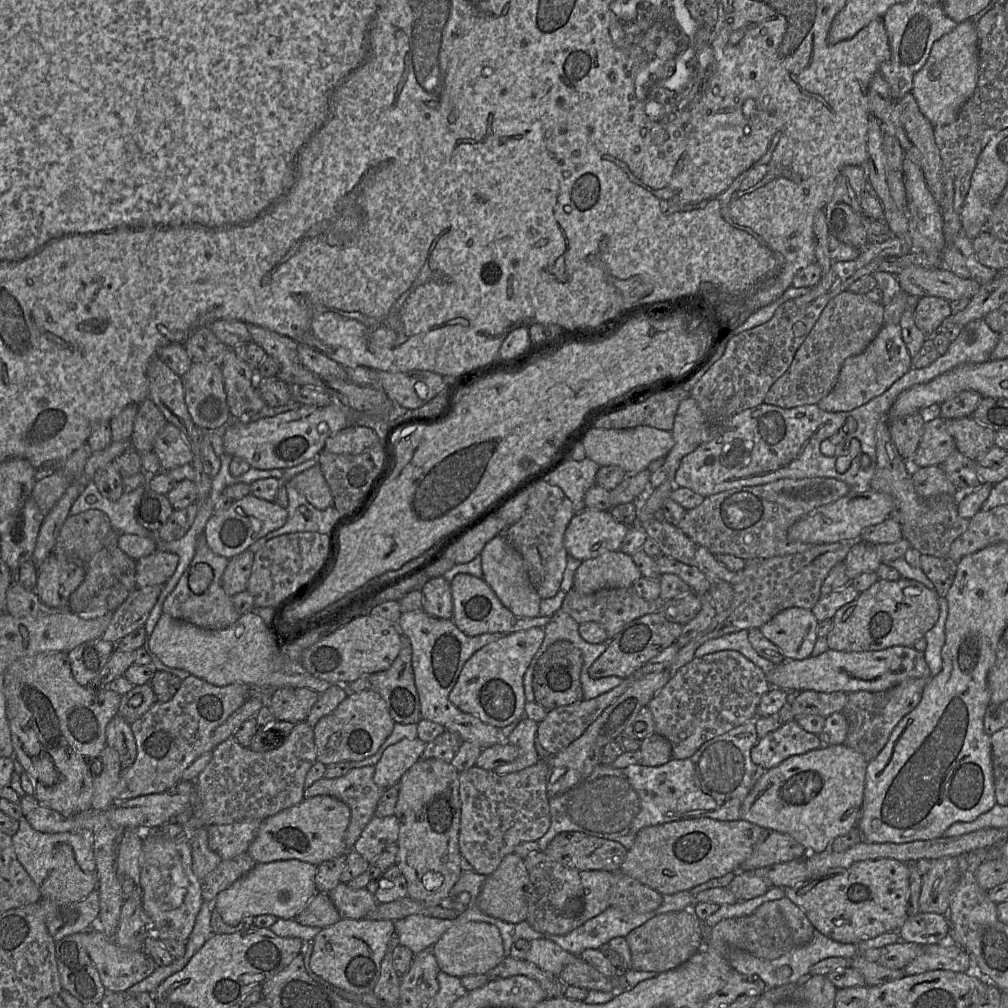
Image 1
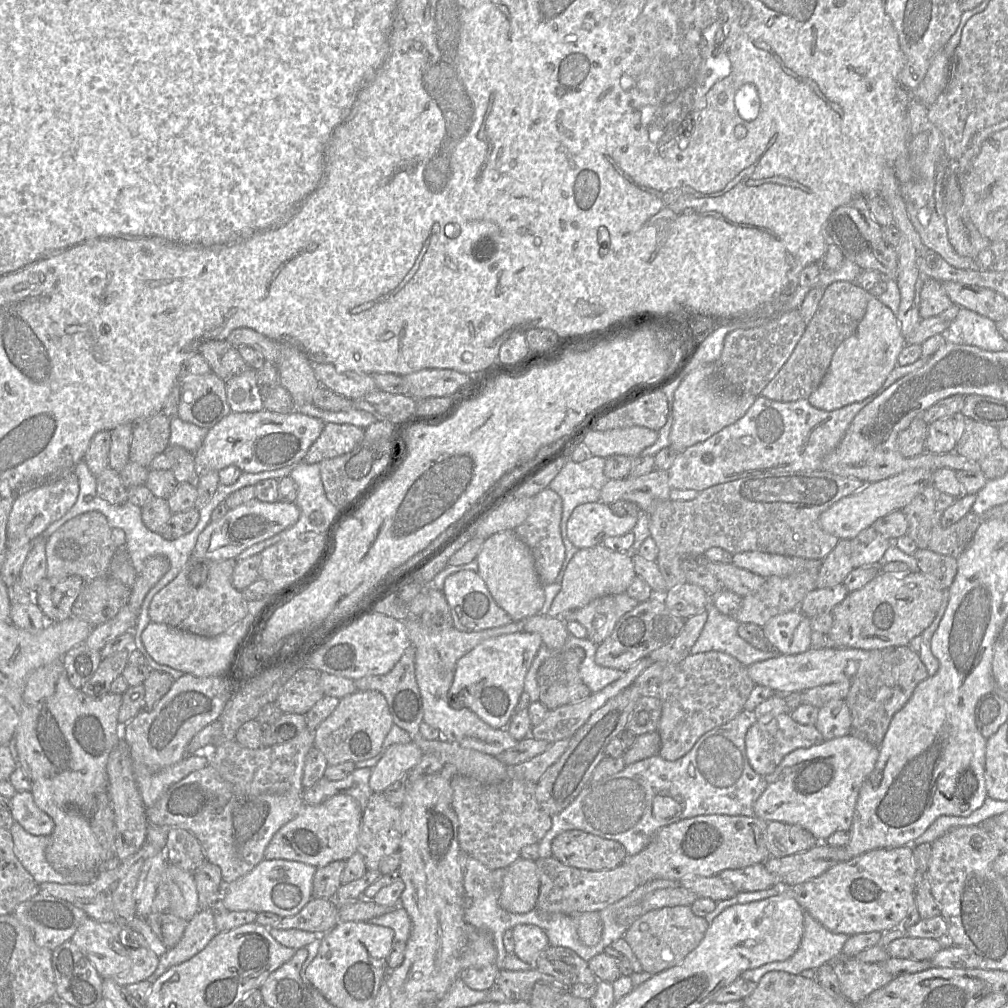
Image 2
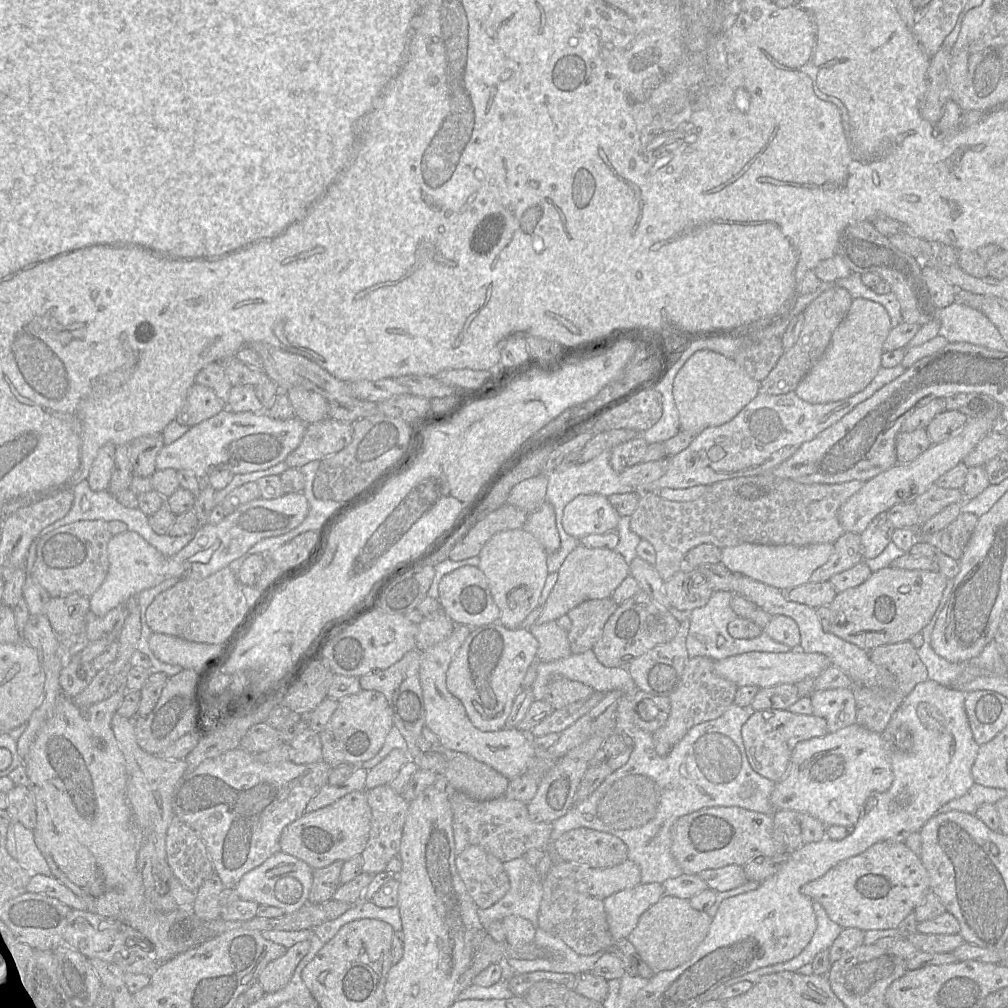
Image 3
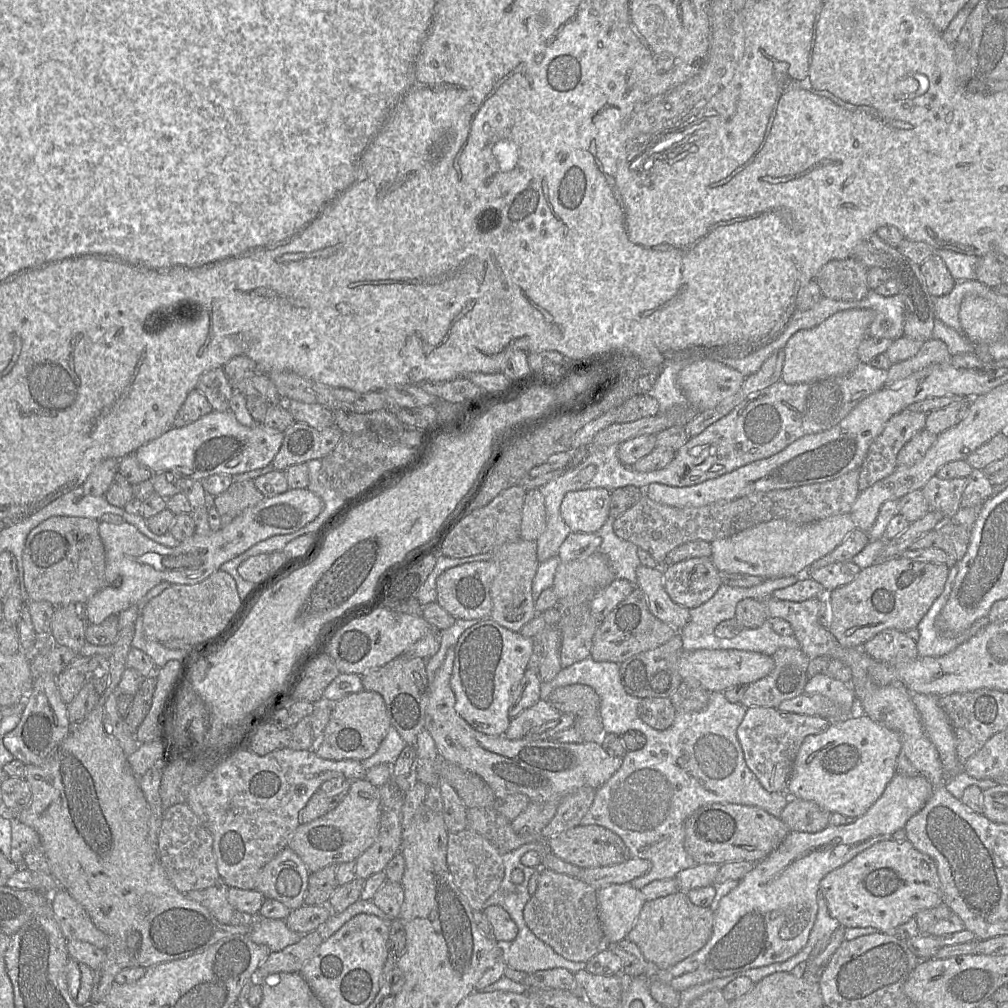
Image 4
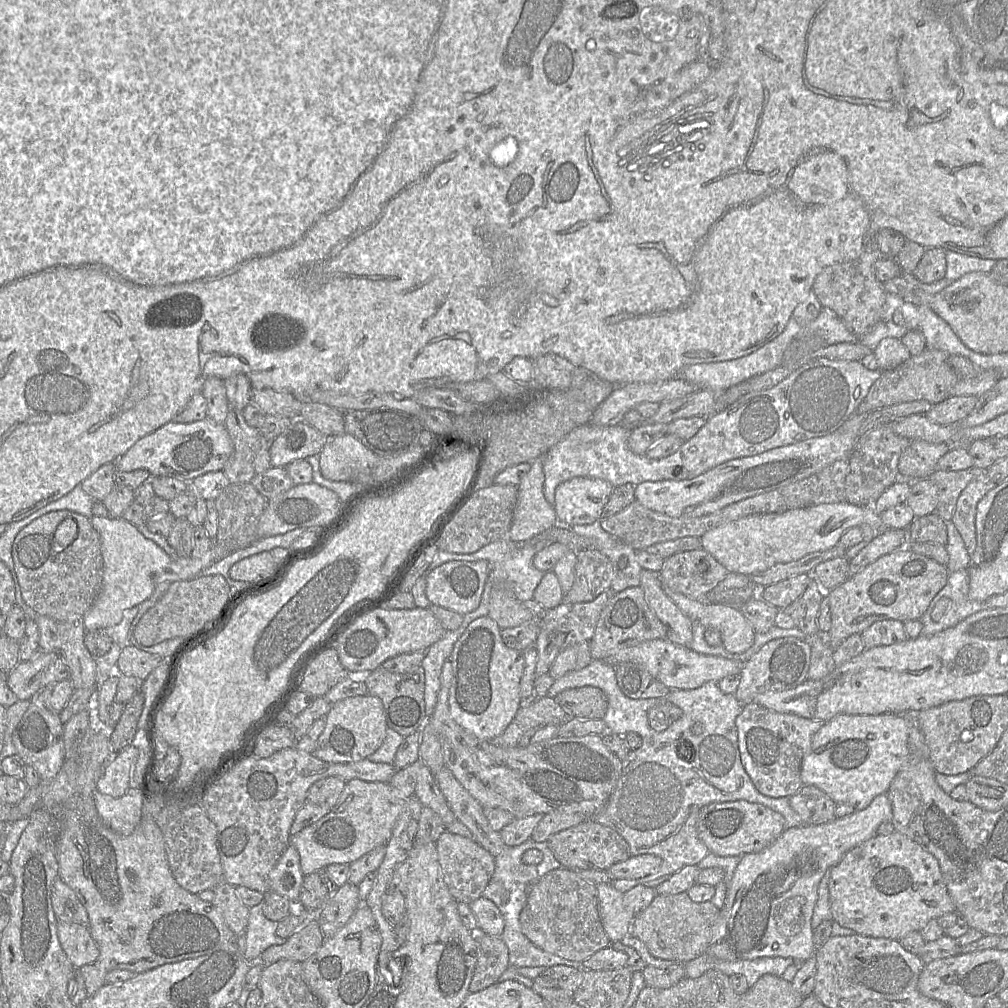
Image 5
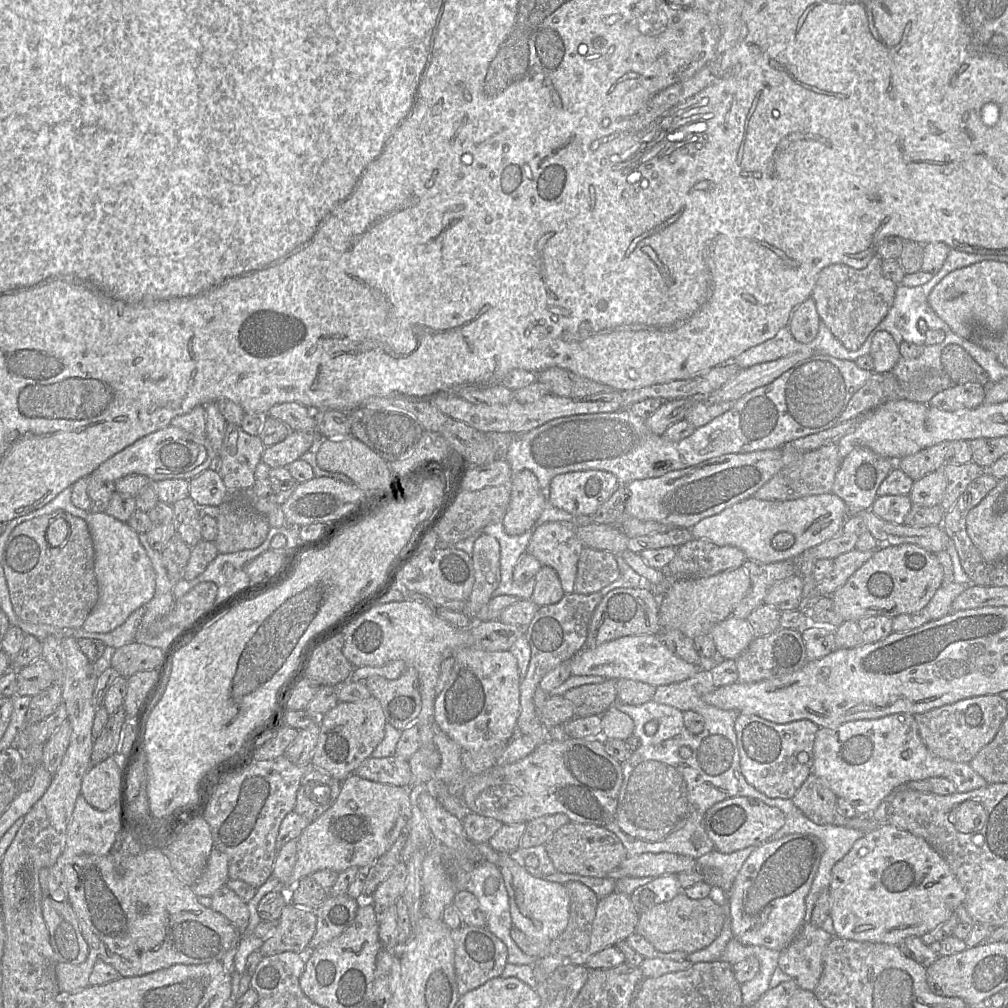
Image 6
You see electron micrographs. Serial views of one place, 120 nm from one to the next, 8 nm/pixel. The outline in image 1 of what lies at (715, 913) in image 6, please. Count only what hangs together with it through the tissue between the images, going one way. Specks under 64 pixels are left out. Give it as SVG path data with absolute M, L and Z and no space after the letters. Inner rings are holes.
M691 909L655 915L625 938L631 953L631 969L663 973L686 962L703 946L703 927Z

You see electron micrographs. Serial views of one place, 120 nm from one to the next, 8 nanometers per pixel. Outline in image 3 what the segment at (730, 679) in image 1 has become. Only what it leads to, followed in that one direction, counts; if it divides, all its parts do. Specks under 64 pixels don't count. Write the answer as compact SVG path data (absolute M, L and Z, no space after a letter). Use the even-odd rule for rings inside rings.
M704 656L688 660L679 686L669 696L669 717L665 724L652 734L658 755L667 756L693 726L720 717L734 703L738 686L717 675L713 665L714 660Z

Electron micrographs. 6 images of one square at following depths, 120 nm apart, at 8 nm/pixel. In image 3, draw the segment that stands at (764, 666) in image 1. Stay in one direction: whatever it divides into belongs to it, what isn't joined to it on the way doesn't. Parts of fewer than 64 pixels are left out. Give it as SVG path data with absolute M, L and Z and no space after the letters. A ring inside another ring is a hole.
M715 591L705 606L695 608L685 615L690 620L690 628L686 639L689 658L704 656L716 661L747 652L781 653L792 651L789 646L774 641L765 631L762 631L758 637L753 639L732 637L727 630L727 626L738 617L730 606L733 595L734 593L731 591Z

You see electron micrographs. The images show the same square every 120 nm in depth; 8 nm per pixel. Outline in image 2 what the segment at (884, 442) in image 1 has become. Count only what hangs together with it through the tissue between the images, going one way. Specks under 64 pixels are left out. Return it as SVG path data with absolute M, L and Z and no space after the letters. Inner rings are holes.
M927 485L908 505L901 509L908 521L906 534L914 540L919 549L927 549L944 556L958 558L968 547L981 523L980 516L969 512L949 527L941 525L942 514L956 502L956 499L932 485Z

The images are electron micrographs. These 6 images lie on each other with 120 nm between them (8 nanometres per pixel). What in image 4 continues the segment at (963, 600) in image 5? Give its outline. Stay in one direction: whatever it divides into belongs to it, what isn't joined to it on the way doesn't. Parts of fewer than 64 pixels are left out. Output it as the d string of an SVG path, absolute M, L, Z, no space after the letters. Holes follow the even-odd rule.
M958 565L949 569L948 579L942 594L934 601L931 608L918 624L920 638L916 642L919 657L940 657L954 651L959 645L976 635L987 624L991 623L984 617L969 629L955 637L943 636L937 629L937 618L950 597L954 581L958 574Z

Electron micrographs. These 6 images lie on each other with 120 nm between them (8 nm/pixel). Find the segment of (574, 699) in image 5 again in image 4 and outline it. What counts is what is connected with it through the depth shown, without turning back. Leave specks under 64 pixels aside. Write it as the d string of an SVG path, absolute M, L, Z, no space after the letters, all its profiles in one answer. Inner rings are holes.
M571 684L556 688L547 699L561 714L571 714L576 718L592 717L599 714L600 698L596 691L585 684Z

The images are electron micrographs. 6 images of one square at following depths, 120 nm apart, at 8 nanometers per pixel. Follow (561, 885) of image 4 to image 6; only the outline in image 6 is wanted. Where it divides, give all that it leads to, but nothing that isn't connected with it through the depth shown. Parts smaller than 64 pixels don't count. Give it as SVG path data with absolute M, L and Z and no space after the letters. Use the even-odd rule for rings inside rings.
M567 882L565 888L570 898L569 921L566 929L554 940L550 942L538 942L531 940L519 929L512 927L511 937L516 945L527 955L536 958L545 958L550 955L560 955L569 958L574 953L584 952L590 944L592 923L595 918L598 904L597 895L581 882Z

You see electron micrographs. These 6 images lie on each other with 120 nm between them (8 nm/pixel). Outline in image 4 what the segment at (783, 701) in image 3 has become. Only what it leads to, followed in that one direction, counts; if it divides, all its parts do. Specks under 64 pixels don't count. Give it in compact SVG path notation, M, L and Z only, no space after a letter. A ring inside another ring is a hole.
M780 648L772 655L772 659L772 671L747 686L740 702L746 708L778 708L783 701L804 693L809 657L800 648Z

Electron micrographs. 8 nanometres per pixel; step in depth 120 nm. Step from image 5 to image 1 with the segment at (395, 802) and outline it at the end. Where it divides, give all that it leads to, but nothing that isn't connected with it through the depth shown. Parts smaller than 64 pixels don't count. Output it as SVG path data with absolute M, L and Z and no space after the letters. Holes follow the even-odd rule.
M317 795L262 820L248 848L256 863L298 859L318 866L324 861L346 855L344 837L350 822L350 808L329 795Z

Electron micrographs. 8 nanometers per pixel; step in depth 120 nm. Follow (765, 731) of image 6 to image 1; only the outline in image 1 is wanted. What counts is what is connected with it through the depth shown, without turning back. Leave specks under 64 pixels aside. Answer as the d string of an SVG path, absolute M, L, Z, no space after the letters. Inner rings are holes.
M793 719L759 739L751 750L751 759L756 765L770 770L791 756L804 754L821 746L819 735L804 730Z

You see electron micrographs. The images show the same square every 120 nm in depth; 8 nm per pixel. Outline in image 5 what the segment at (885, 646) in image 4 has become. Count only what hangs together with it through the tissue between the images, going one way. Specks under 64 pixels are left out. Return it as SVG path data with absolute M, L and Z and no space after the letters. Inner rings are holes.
M891 619L874 622L861 633L861 636L866 649L889 646L909 639L904 623Z

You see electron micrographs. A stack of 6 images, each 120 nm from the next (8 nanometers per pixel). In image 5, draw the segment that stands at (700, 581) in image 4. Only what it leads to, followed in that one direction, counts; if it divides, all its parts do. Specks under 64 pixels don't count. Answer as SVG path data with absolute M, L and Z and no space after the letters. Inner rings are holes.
M703 548L676 553L665 559L660 571L663 585L694 600L704 600L729 574Z

